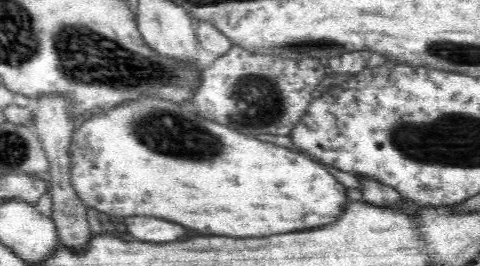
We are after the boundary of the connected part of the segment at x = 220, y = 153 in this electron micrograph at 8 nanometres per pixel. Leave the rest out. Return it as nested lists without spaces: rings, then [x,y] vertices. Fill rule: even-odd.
[[[144,98],[144,102],[125,104],[120,108],[108,110],[104,113],[87,116],[81,126],[76,129],[71,140],[70,158],[72,168],[71,181],[76,195],[82,200],[86,208],[95,208],[98,212],[112,216],[116,220],[118,216],[158,216],[166,218],[172,222],[180,222],[182,226],[194,228],[204,234],[224,234],[224,236],[234,236],[234,238],[250,238],[250,236],[270,236],[270,234],[284,234],[284,232],[294,232],[294,230],[308,230],[308,228],[320,228],[328,226],[338,221],[350,205],[350,200],[346,198],[346,188],[332,176],[323,165],[316,164],[304,153],[294,152],[286,147],[275,145],[274,143],[260,142],[253,135],[245,135],[227,126],[209,121],[207,118],[192,116],[194,109],[188,104],[175,105],[172,102],[160,102],[158,98]]]

